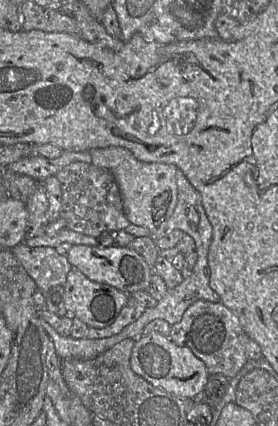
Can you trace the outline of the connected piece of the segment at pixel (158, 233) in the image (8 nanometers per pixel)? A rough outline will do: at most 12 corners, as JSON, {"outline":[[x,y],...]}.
{"outline":[[118,146],[91,149],[130,223],[156,241],[177,204],[178,167]]}

